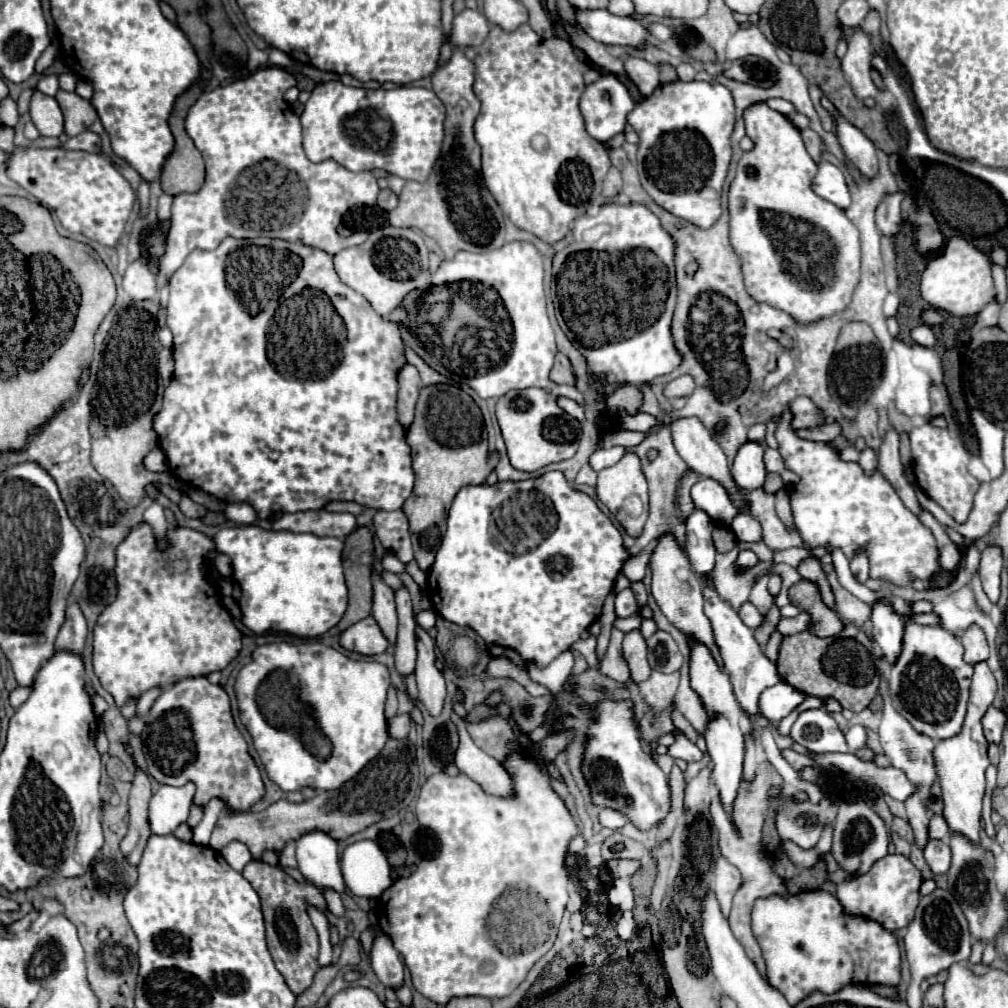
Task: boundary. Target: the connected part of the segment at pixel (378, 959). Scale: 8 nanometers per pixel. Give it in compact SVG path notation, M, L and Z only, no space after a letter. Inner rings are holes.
M383 934L375 938L373 950L371 950L371 966L377 978L387 988L401 988L403 986L403 962L399 960L397 950L393 948L391 940Z

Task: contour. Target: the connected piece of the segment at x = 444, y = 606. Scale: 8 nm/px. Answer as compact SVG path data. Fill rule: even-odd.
M547 472L537 478L535 490L547 494L559 514L553 534L549 534L535 550L521 556L497 550L489 536L489 522L493 510L501 504L499 484L465 486L453 500L447 516L447 532L435 556L435 564L427 572L427 594L433 608L437 608L437 612L453 624L473 628L479 636L483 636L495 658L507 658L523 670L527 670L529 664L545 668L553 658L569 650L571 644L579 640L593 620L599 618L603 602L613 590L615 576L631 558L623 546L619 530L611 524L611 520L587 494L573 490L561 472Z

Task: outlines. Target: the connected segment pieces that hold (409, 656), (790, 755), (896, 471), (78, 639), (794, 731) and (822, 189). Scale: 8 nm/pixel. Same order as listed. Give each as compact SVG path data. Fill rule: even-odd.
M407 588L397 590L395 600L399 616L399 634L395 640L395 666L397 672L401 672L401 676L411 676L417 658L417 636L415 636L415 614Z
M781 750L781 754L783 754L783 758L785 758L795 770L801 770L803 766L815 766L815 762L813 762L811 758L807 758L807 756L803 756L803 754L797 754L797 752L793 752L793 750Z
M889 428L881 448L879 448L879 470L883 476L895 486L899 498L903 498L903 504L913 512L919 514L919 502L915 496L913 486L903 476L903 464L899 460L899 432L895 428Z
M75 600L69 602L67 606L67 620L63 624L63 630L59 632L59 638L55 642L57 650L73 650L81 652L87 636L87 626L85 626L85 616Z
M825 710L803 712L791 728L791 738L813 752L847 752L847 742L837 722Z
M819 162L817 164L817 174L811 180L811 188L815 194L819 194L821 198L833 202L839 208L847 208L851 204L849 198L849 190L847 190L847 182L843 172L831 164L831 162Z

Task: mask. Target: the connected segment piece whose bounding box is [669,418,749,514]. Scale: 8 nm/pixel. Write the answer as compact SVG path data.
M681 418L681 420L675 420L669 424L671 428L671 434L673 434L673 442L675 442L675 448L679 452L679 456L687 462L689 468L693 468L697 474L705 476L705 478L713 478L717 480L729 494L731 502L739 508L739 512L743 514L749 514L749 500L745 498L745 494L741 492L741 488L735 484L735 480L731 478L731 472L729 472L729 464L727 464L727 456L725 452L721 450L721 446L717 444L717 440L713 438L711 430L705 428L697 418Z

